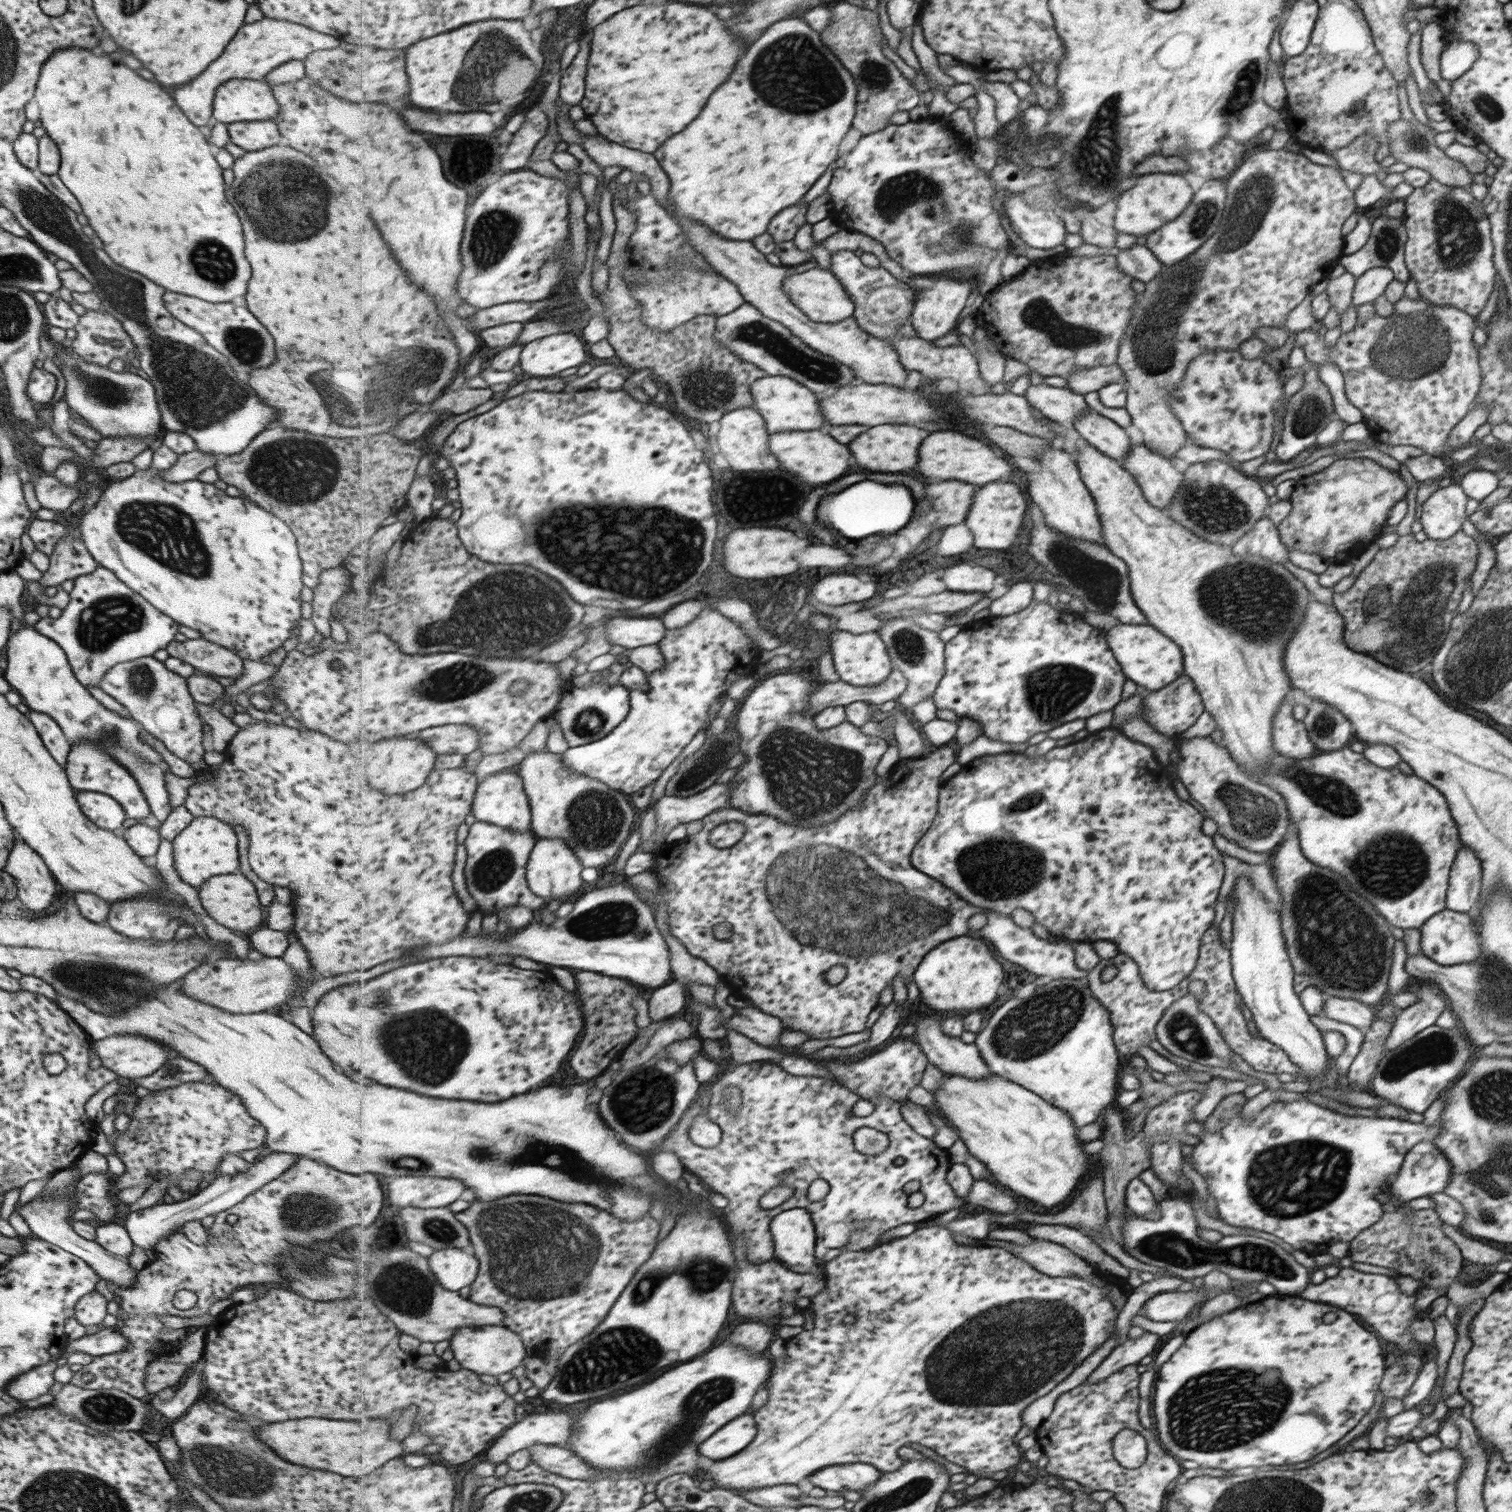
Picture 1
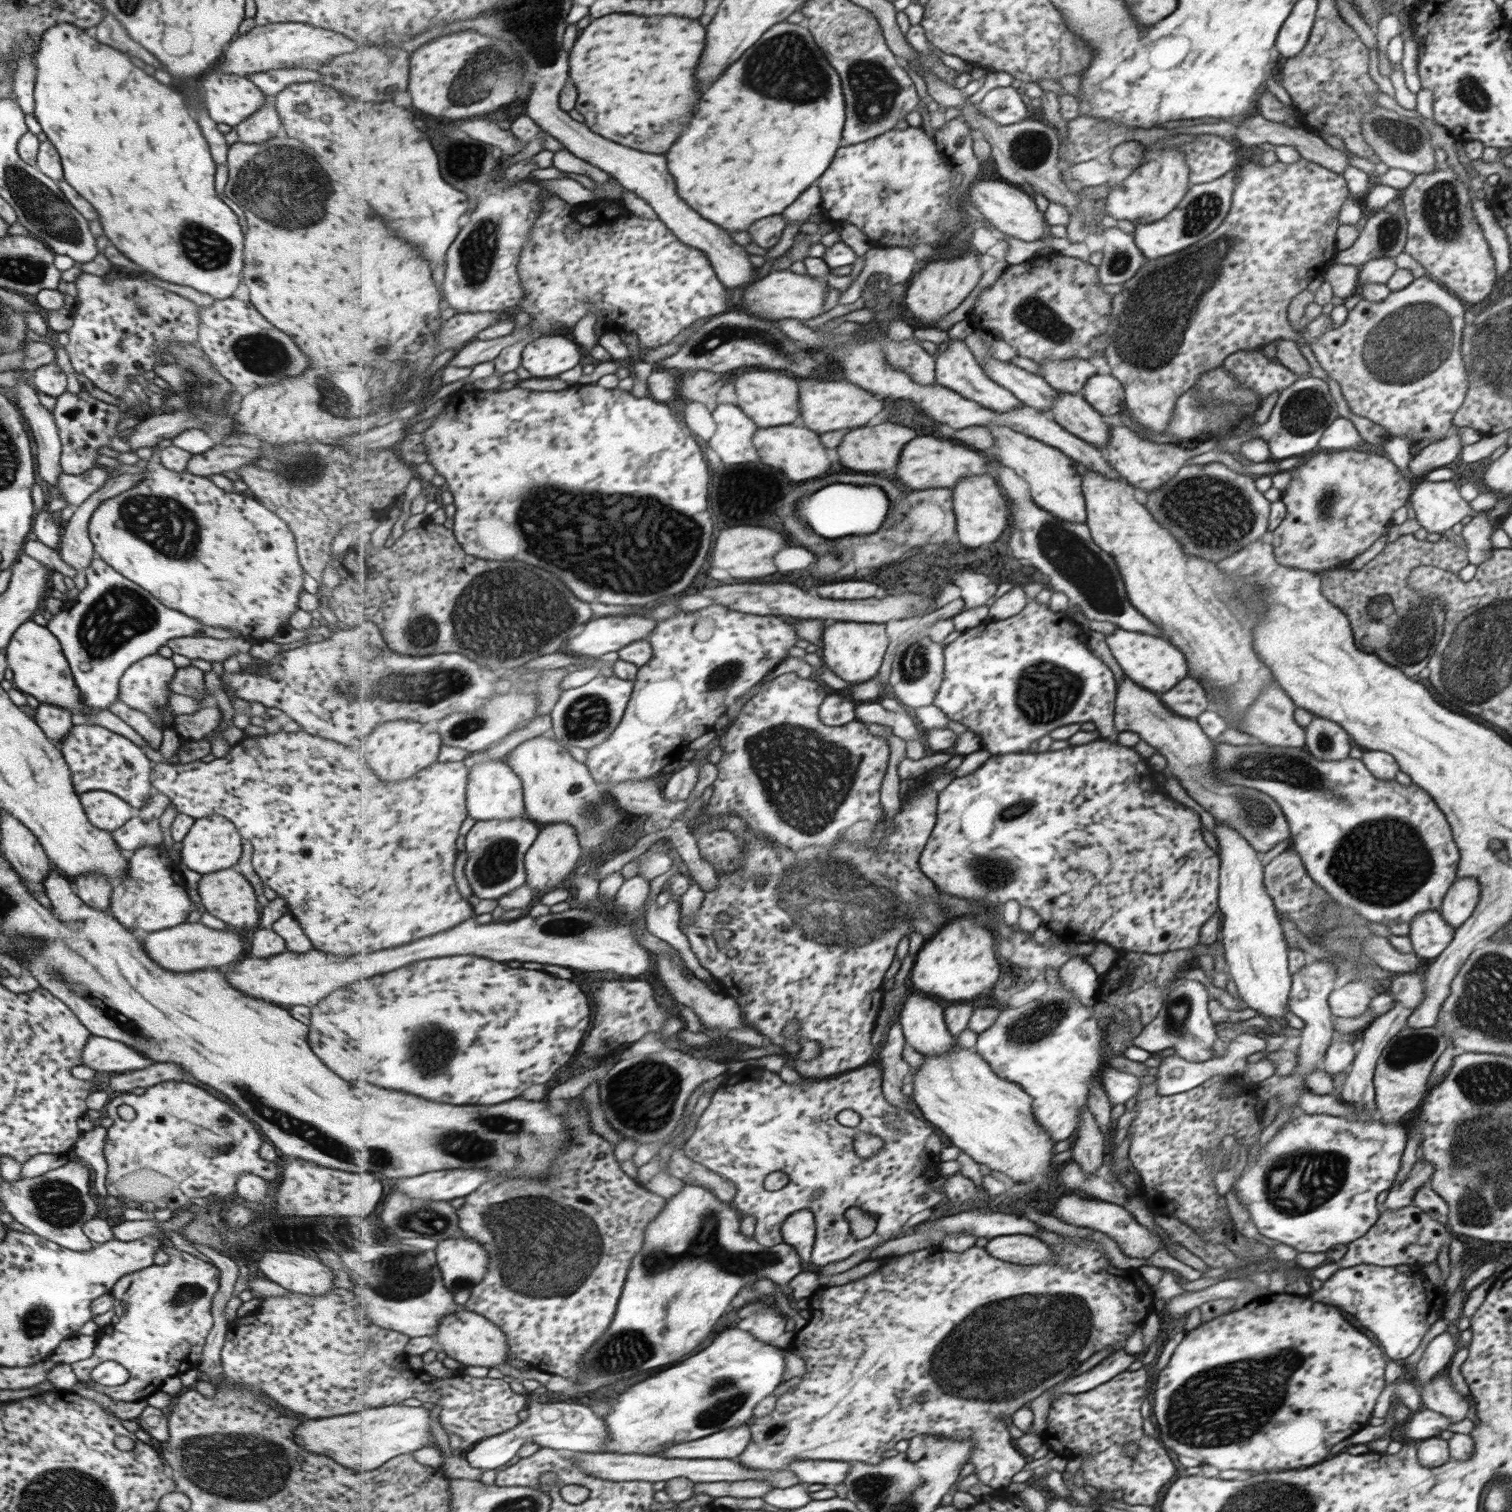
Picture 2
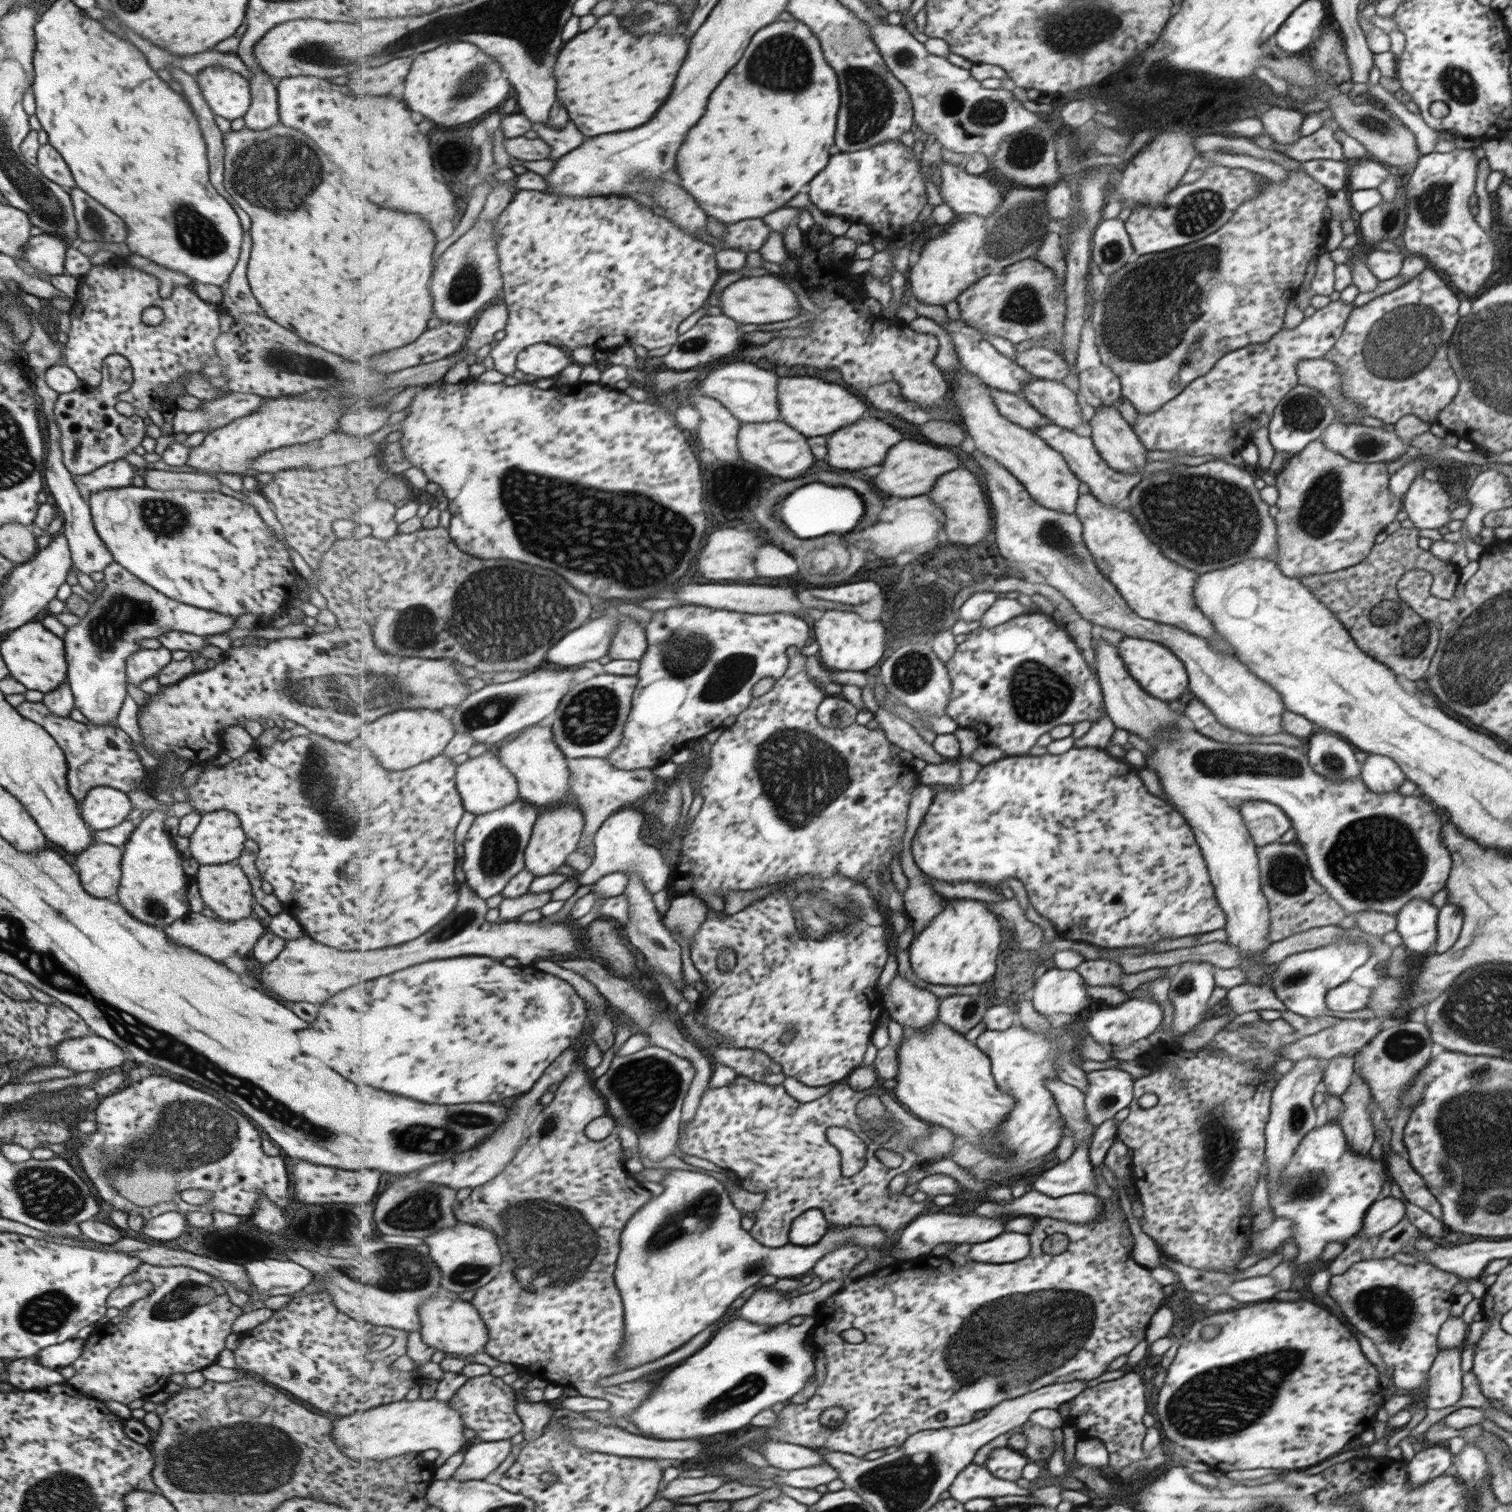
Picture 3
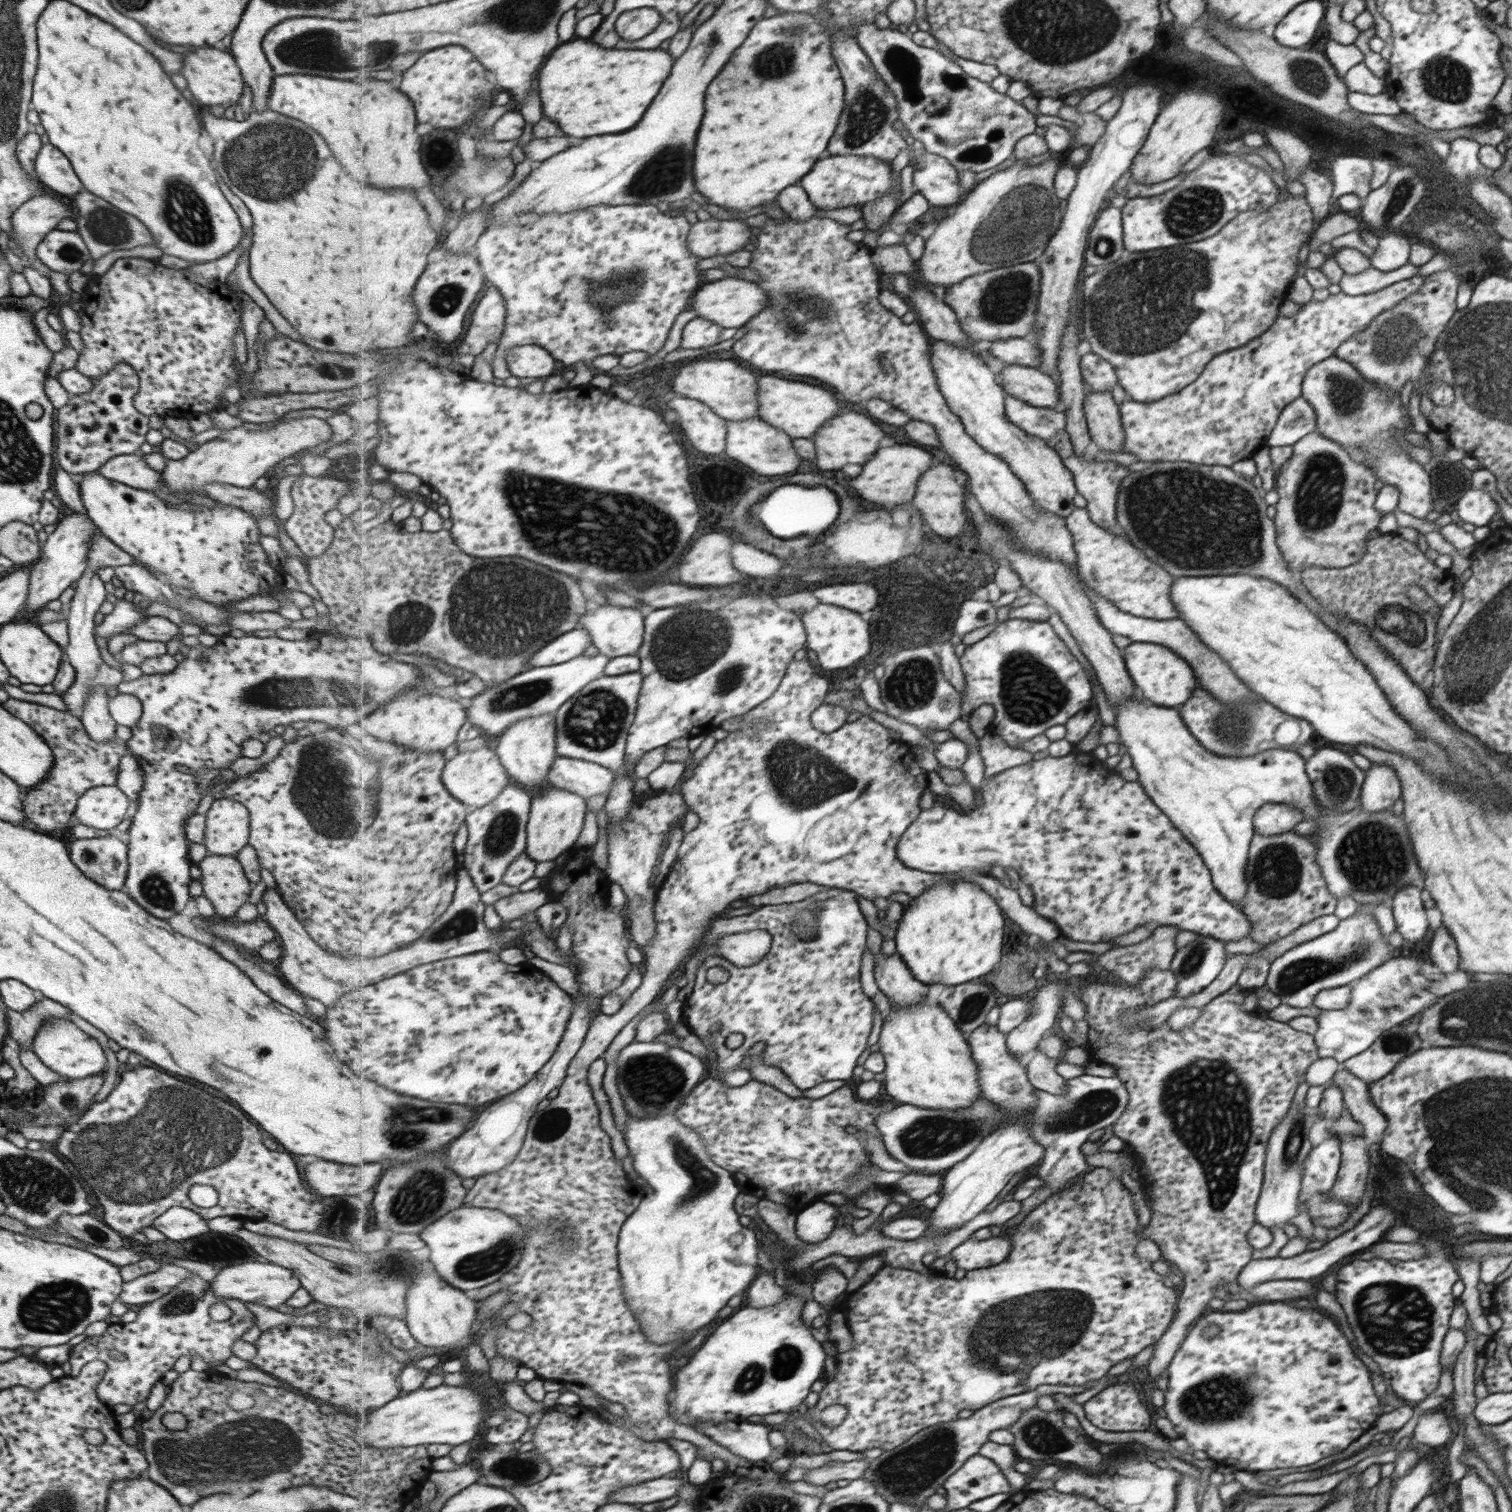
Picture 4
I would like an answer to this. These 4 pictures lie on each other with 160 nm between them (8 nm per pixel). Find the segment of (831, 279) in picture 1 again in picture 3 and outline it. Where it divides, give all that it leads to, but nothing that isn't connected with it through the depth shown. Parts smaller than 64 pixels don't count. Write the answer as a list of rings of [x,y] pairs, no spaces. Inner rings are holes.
[[[762,275],[756,278],[741,278],[727,285],[718,298],[722,314],[729,316],[740,324],[769,324],[770,322],[783,322],[791,320],[802,309],[795,292],[785,282],[781,275]]]

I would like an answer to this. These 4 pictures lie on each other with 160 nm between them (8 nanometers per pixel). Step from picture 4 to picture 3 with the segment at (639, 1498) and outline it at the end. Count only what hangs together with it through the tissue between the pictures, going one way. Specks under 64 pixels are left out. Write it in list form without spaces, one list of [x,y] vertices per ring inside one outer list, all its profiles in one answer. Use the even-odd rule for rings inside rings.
[[[686,1474],[683,1477],[679,1476],[673,1479],[666,1486],[661,1486],[658,1496],[661,1499],[672,1501],[680,1496],[695,1496],[695,1494],[703,1494],[703,1492],[713,1492],[713,1490],[721,1488],[725,1480],[721,1476],[695,1478]]]

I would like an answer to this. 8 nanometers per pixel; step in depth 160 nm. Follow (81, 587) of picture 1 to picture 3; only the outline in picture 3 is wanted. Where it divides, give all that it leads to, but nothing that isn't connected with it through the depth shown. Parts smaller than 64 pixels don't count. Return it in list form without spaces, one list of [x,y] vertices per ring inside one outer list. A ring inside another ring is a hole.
[[[113,561],[101,571],[104,588],[97,599],[88,602],[91,606],[79,622],[65,628],[61,638],[73,706],[91,725],[97,726],[114,720],[125,698],[125,661],[129,654],[139,650],[135,640],[156,638],[171,630],[206,637],[230,630],[236,619],[173,600]]]

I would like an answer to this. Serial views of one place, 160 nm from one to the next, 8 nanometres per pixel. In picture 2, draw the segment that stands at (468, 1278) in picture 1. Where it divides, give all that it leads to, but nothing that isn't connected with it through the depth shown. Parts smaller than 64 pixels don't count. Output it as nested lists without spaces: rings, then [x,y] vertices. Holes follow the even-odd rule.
[[[469,1237],[443,1240],[435,1249],[445,1286],[453,1291],[471,1291],[486,1278],[490,1261],[481,1242]]]

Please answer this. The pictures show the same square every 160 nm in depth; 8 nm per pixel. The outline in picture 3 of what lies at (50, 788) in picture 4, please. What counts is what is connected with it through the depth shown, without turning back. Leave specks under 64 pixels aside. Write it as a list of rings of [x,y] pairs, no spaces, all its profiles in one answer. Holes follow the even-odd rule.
[[[23,701],[14,707],[17,714],[31,722],[37,723],[57,743],[67,762],[66,783],[68,793],[81,802],[86,792],[96,786],[108,786],[124,792],[135,790],[140,778],[147,776],[148,770],[141,765],[140,757],[133,750],[133,745],[127,734],[117,726],[91,725],[77,722],[69,717],[53,714],[43,701]]]

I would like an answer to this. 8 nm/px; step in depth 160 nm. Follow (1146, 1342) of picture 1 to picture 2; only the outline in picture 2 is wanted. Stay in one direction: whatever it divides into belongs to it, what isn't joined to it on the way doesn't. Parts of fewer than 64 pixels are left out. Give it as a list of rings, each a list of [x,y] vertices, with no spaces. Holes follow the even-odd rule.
[[[1114,1350],[1109,1353],[1099,1364],[1092,1366],[1084,1373],[1074,1377],[1064,1379],[1060,1383],[1056,1383],[1056,1387],[1052,1390],[1050,1400],[1059,1398],[1062,1394],[1079,1394],[1087,1392],[1087,1390],[1095,1389],[1097,1385],[1107,1382],[1116,1374],[1128,1369],[1131,1362],[1141,1358],[1141,1354],[1128,1354],[1123,1350]]]

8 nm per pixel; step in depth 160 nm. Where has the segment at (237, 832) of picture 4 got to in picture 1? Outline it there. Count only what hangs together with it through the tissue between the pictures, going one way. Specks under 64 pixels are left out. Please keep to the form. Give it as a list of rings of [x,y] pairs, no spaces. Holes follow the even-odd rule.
[[[211,816],[193,817],[192,821],[171,840],[173,848],[173,868],[179,878],[197,888],[205,879],[220,874],[237,872],[238,850],[236,834],[224,822]]]

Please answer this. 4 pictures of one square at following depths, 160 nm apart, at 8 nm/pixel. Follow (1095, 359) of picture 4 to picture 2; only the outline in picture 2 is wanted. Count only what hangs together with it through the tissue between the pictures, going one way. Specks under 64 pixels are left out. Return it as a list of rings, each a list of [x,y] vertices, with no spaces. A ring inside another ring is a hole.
[[[1095,373],[1084,382],[1080,393],[1099,414],[1109,415],[1124,411],[1124,390],[1111,375]]]

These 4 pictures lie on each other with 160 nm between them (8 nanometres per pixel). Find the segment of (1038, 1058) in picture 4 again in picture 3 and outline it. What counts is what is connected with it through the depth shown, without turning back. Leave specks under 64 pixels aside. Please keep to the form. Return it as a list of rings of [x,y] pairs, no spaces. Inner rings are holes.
[[[1047,1079],[1044,1082],[1044,1087],[1053,1095],[1053,1101],[1055,1101],[1059,1114],[1065,1118],[1065,1124],[1074,1132],[1073,1151],[1081,1143],[1085,1143],[1088,1147],[1095,1126],[1085,1120],[1084,1094],[1081,1093],[1081,1090],[1063,1083],[1059,1079]]]

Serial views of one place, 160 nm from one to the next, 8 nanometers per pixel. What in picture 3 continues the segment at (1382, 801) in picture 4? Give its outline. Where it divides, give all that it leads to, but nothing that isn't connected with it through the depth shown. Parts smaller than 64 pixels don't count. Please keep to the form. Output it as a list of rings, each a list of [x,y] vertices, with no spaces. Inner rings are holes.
[[[1368,755],[1364,761],[1360,781],[1377,794],[1397,791],[1405,780],[1401,769],[1391,758],[1382,755]]]

